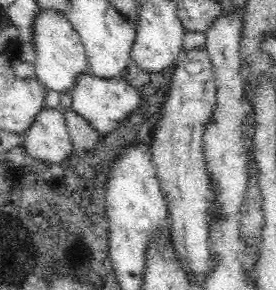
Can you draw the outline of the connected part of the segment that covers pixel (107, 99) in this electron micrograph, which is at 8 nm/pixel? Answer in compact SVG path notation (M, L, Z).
M82 71L72 89L71 108L102 135L110 133L118 123L124 121L126 117L130 117L130 113L138 105L140 105L139 92L124 78L106 80Z

